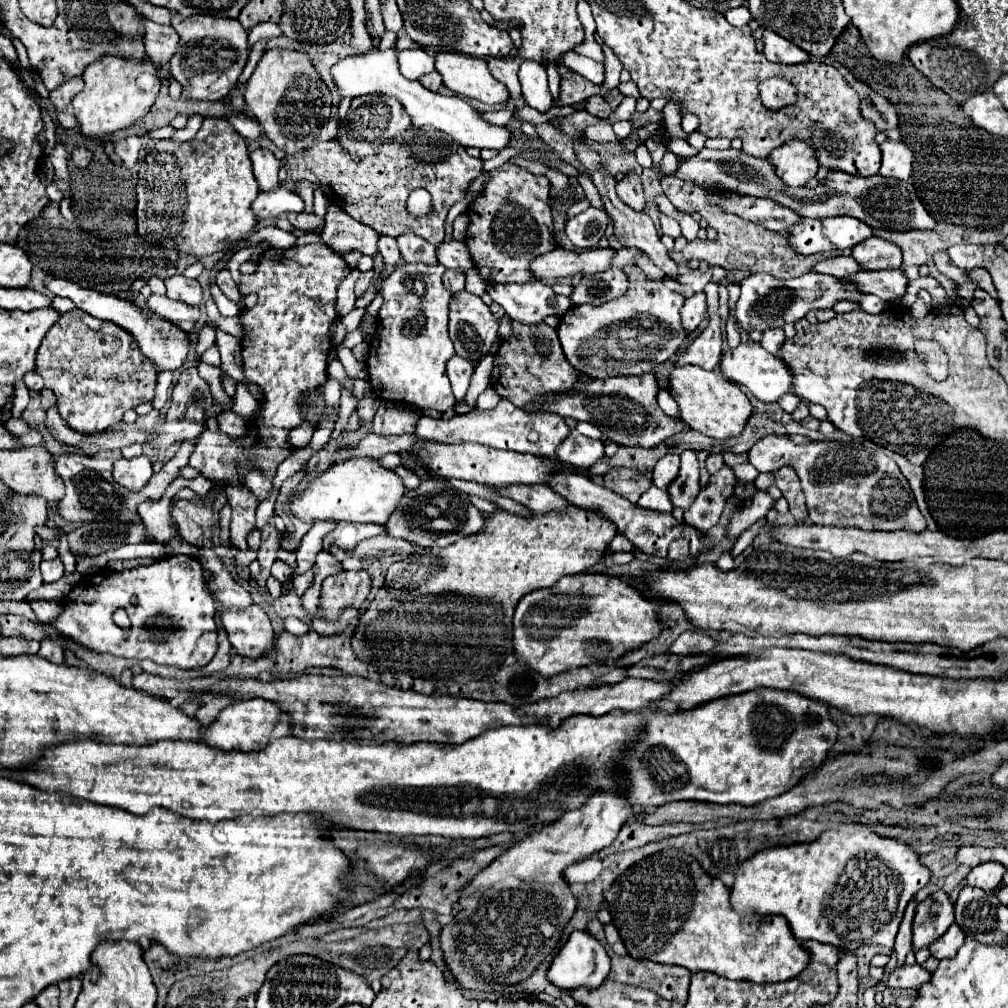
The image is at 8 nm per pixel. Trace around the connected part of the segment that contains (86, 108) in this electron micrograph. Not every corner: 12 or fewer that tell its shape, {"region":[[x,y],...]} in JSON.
{"region":[[102,57],[72,99],[92,139],[144,119],[160,91],[152,61]]}

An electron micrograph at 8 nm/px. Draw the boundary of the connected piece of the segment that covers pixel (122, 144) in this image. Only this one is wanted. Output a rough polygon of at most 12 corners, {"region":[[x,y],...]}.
{"region":[[126,137],[114,143],[122,167],[138,163],[140,137]]}

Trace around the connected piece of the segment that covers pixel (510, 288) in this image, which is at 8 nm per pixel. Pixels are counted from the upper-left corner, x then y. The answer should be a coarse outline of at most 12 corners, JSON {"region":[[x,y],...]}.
{"region":[[542,281],[488,285],[520,323],[564,315],[572,301]]}

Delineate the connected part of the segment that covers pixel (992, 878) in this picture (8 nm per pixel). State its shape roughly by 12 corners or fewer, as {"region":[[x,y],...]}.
{"region":[[990,861],[974,867],[966,881],[984,891],[1002,885],[1004,869]]}

